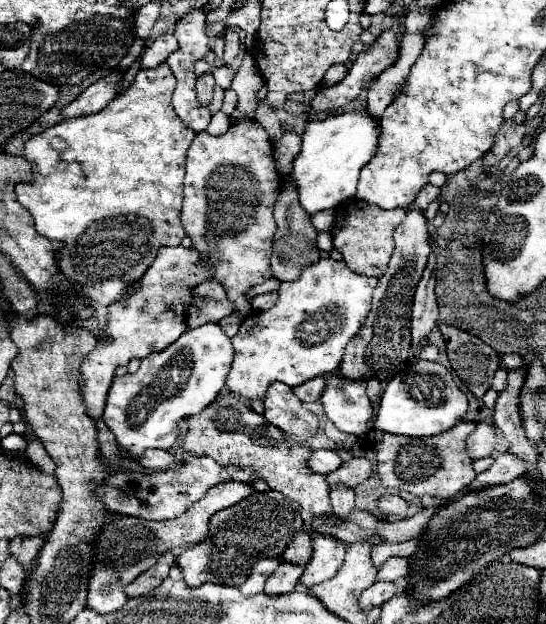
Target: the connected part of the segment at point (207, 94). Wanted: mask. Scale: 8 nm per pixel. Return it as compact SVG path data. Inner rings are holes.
M211 73L197 77L197 103L209 105L213 99L213 89L215 89L215 79Z

